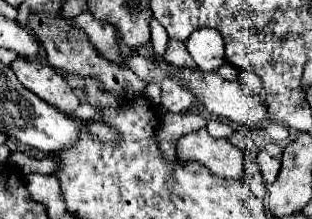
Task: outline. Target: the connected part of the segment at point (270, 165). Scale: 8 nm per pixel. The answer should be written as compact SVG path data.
M265 149L259 151L257 155L257 165L261 167L261 173L263 173L263 179L267 185L271 185L275 179L277 179L277 173L279 173L279 167L281 167L281 161L271 157Z

